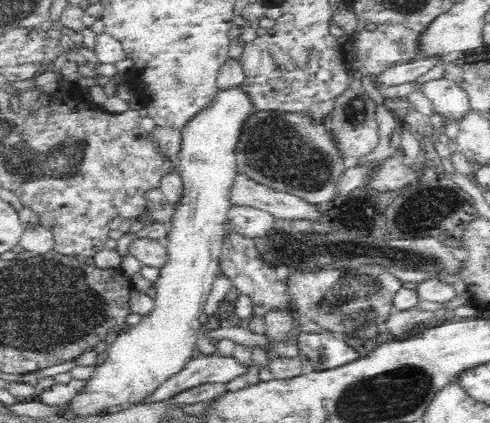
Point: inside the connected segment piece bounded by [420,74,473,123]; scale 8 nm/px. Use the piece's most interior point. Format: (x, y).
(452, 102)

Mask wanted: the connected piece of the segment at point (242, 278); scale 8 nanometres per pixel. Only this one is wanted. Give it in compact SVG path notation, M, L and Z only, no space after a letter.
M226 232L223 234L219 251L217 263L220 276L228 278L232 288L238 294L246 294L252 299L254 315L264 317L266 312L270 312L272 308L286 308L292 313L286 283L278 279L276 267L259 258L253 239L246 238L238 233Z

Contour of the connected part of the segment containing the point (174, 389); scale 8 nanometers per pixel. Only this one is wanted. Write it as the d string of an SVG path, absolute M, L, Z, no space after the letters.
M218 352L193 358L186 366L162 381L150 394L136 403L154 404L168 401L196 385L204 383L228 383L248 372L248 366L242 366L233 356L223 356Z

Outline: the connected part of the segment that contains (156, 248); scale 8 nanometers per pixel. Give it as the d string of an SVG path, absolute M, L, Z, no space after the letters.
M136 238L129 245L128 259L159 270L168 262L168 247L164 240Z

